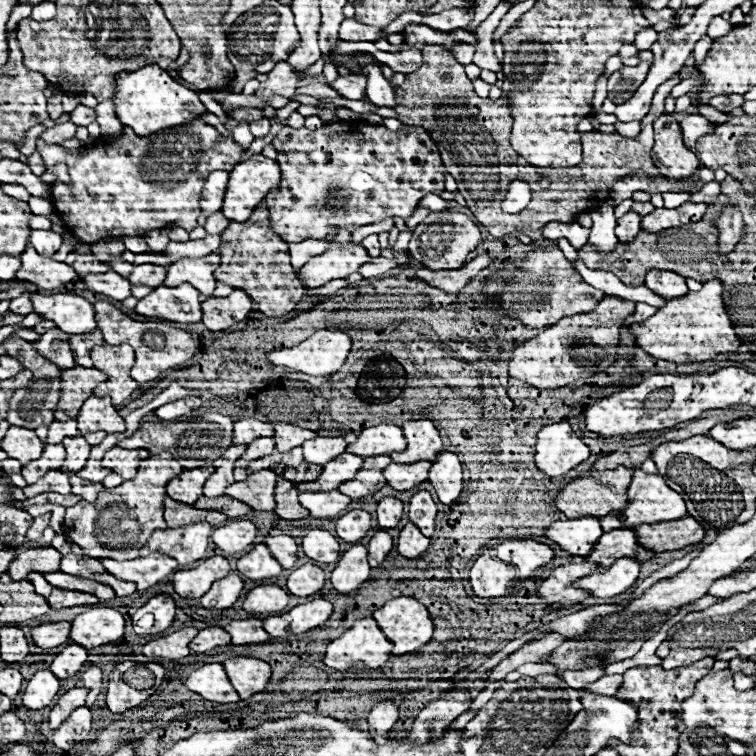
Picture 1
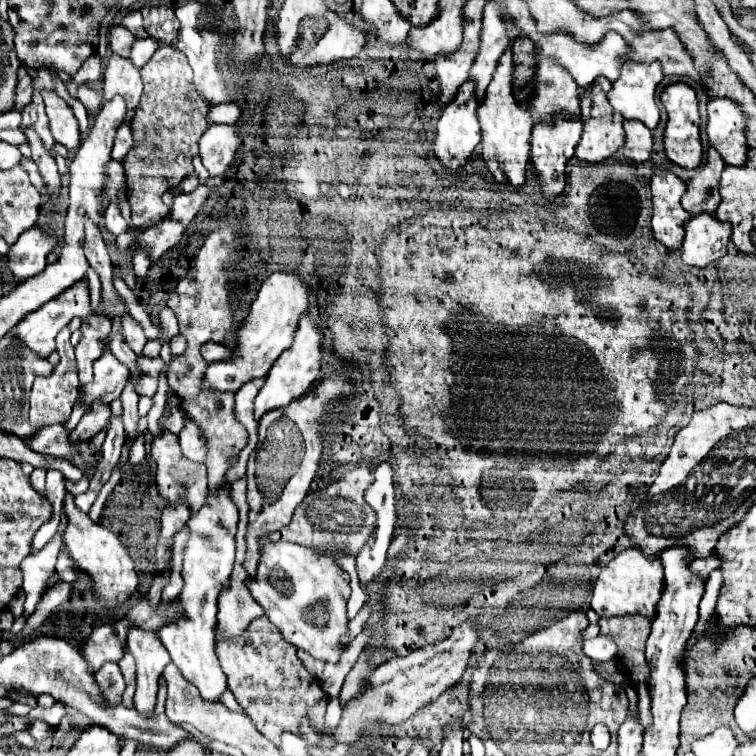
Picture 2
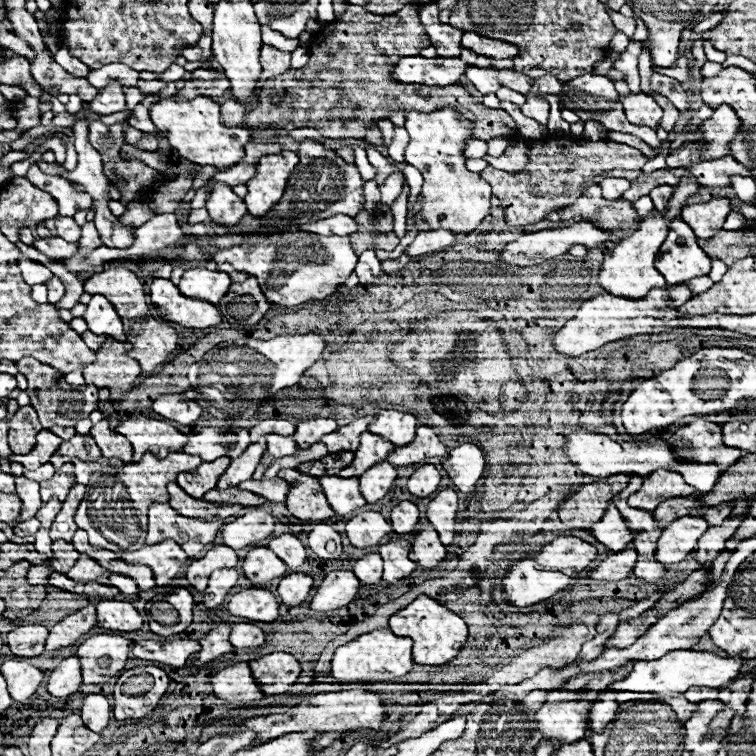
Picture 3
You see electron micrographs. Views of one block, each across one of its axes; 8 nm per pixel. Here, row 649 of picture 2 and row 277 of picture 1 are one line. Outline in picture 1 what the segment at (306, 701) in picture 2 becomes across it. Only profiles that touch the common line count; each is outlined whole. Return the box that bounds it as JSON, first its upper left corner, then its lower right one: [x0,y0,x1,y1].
[214,206,304,316]

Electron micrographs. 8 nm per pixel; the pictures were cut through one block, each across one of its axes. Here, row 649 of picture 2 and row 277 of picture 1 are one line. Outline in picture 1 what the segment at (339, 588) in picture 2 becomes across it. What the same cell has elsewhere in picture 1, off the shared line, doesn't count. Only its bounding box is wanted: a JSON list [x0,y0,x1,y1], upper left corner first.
[296,244,370,290]

